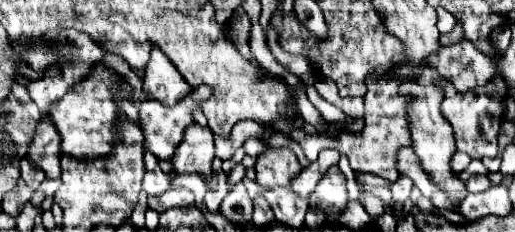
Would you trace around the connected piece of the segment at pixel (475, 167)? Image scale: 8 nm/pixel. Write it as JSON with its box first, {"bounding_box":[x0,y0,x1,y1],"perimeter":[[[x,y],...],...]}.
{"bounding_box":[458,159,489,184],"perimeter":[[[472,159],[468,168],[458,174],[458,178],[465,184],[468,179],[475,174],[487,175],[489,170],[483,165],[482,161],[479,159]]]}

